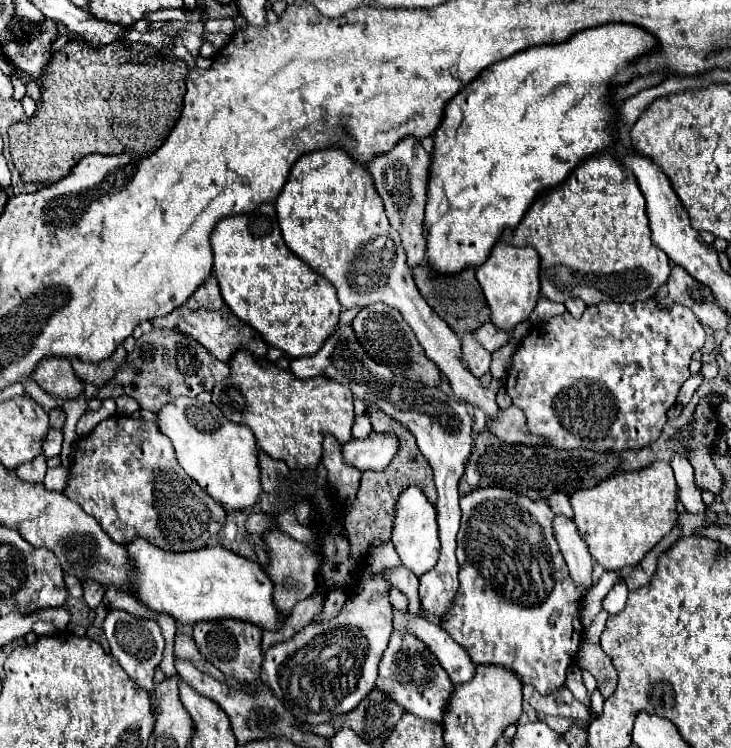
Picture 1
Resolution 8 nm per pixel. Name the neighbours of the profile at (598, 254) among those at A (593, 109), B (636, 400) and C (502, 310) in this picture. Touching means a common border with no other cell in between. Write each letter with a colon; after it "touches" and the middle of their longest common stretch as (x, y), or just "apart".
A: touches (551, 188)
B: touches (619, 302)
C: touches (537, 253)

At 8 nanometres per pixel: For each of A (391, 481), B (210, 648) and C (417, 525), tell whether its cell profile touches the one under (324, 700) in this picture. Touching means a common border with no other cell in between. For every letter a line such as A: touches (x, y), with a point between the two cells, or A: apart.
A: touches (378, 545)
B: touches (260, 668)
C: touches (396, 552)

